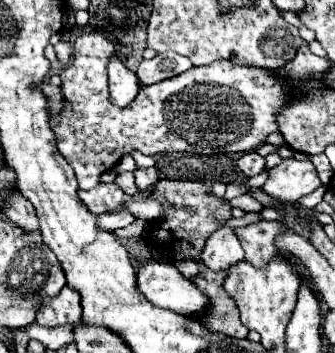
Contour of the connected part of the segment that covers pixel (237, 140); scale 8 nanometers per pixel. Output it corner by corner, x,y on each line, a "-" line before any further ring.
83,32
75,44
73,44
73,56
71,56
71,64
61,68
59,70
59,78
61,78
61,94
63,94
63,108
59,114
51,114
49,116
49,124
51,124
51,130
55,132
55,138
57,138
57,150
61,152
61,156
69,162
69,166
75,170
75,178
79,182
79,188
81,190
89,190
89,188
95,188
99,182
101,182
101,174
111,170
123,156
129,156
131,152
139,150
147,156
153,156
153,154
165,154
165,152
191,152
191,154
225,154
225,152
251,152
255,150
257,146
265,144
267,142
267,136
277,132
279,130
279,124
275,122
275,116
279,114
279,110
287,108
287,104
291,104
291,98
295,98
299,94
299,88
293,80
287,80
283,74
275,72
275,70
267,70
267,68
253,68
253,66
237,66
233,64
231,60
219,60
219,62
213,62
213,64
207,64
207,66
193,66
191,70
187,70
187,74
181,74
181,76
175,76
175,78
169,78
169,80
163,80
163,82
157,82
157,84
151,84
151,86
145,86
139,90
137,98
125,106
125,108
119,108
115,106
111,100
109,100
109,94
107,94
107,70
105,70
105,64
107,64
107,58
113,54
113,42
107,40
103,34
99,32

